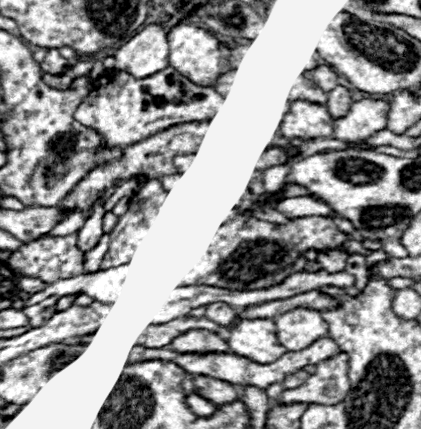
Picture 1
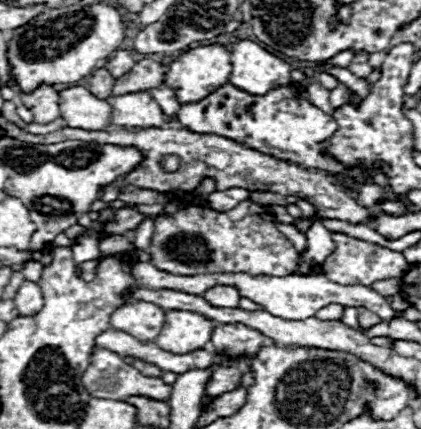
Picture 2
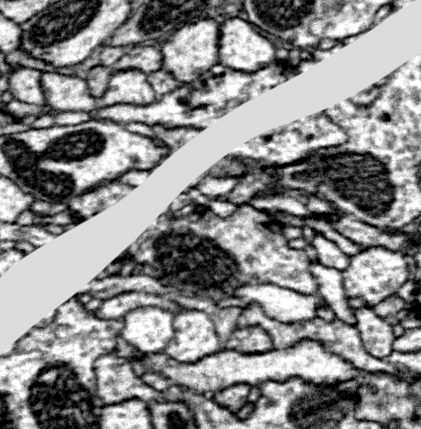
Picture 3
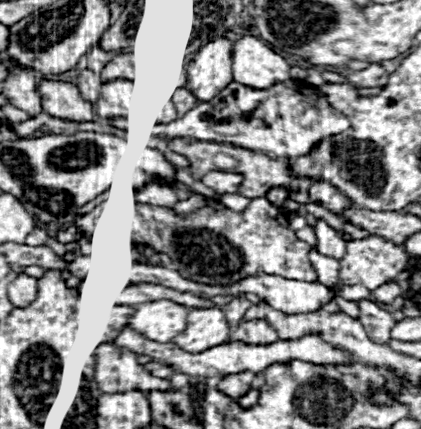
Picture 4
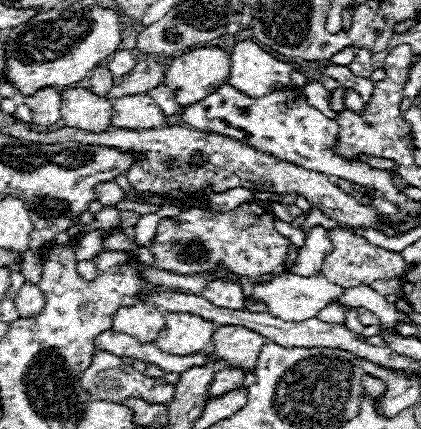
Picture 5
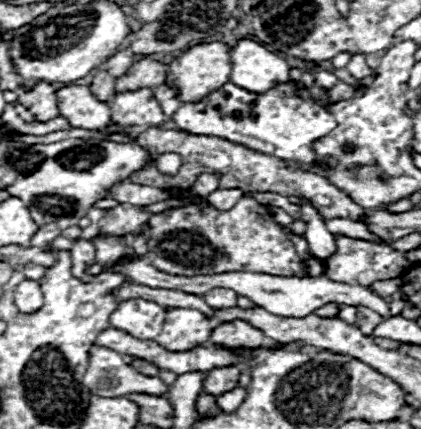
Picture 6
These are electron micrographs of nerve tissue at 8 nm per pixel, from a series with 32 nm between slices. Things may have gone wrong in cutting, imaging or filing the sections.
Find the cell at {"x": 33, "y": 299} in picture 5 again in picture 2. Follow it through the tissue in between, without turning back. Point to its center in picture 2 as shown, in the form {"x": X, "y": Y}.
{"x": 29, "y": 299}

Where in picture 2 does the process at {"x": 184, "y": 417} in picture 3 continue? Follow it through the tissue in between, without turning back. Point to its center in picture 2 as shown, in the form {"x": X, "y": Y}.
{"x": 150, "y": 413}

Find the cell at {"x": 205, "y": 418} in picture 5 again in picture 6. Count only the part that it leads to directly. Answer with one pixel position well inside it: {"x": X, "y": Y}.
{"x": 230, "y": 402}

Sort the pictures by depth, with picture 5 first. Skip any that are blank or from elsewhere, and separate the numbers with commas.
5, 2, 6, 1, 4, 3

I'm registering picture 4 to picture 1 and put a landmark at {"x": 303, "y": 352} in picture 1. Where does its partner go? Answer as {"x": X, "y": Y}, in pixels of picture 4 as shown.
{"x": 154, "y": 344}

